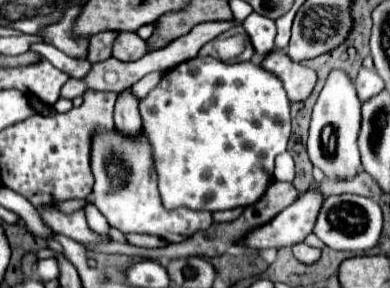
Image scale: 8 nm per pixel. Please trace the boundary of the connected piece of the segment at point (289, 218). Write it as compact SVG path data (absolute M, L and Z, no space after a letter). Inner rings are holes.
M310 183L310 187L292 205L278 213L270 223L250 231L242 243L252 249L280 249L304 241L304 237L312 233L324 199L326 197L320 191L320 183Z

